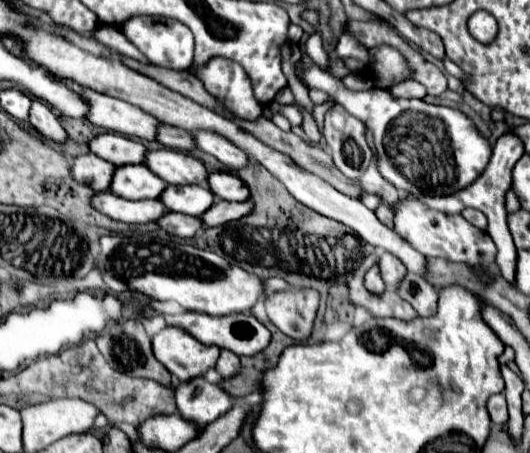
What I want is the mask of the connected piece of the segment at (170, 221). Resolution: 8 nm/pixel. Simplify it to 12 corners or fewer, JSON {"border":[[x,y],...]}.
{"border":[[168,213],[156,223],[176,237],[194,237],[202,227],[198,217]]}

